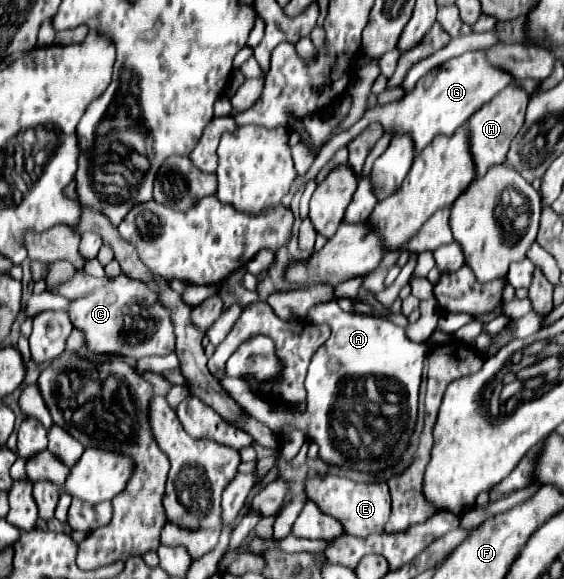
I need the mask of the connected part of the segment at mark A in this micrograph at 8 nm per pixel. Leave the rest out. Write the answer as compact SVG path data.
M335 301L317 305L309 309L306 320L314 324L327 323L331 327L331 335L327 343L323 343L309 365L305 387L307 387L307 409L298 411L284 405L271 405L251 388L248 381L240 378L227 377L223 380L224 389L231 394L254 418L263 422L274 433L286 435L295 429L301 429L305 437L319 445L319 457L331 465L331 449L337 453L339 445L335 445L333 429L331 429L331 413L335 399L339 395L339 383L347 381L351 377L391 377L397 379L403 385L403 391L407 393L407 405L409 405L409 419L407 419L407 435L415 429L417 423L417 397L419 397L419 385L421 385L421 373L423 373L423 361L427 357L429 347L425 343L415 343L407 337L405 329L395 325L385 315L369 315L369 313L357 313L349 311L345 313Z

